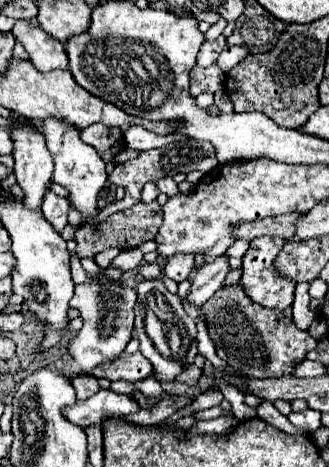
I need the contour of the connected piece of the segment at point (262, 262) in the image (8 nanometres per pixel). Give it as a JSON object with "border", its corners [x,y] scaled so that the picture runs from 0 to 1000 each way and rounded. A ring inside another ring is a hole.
{"border":[[[793,505],[793,510],[775,510],[763,514],[757,522],[757,535],[745,540],[739,548],[739,587],[733,587],[733,612],[739,621],[751,625],[751,634],[805,655],[805,660],[842,660],[842,664],[866,664],[878,660],[894,645],[894,625],[900,606],[888,600],[860,595],[839,578],[830,578],[830,552],[848,544],[848,535],[860,531],[866,514],[854,510],[824,510],[824,505]]]}

